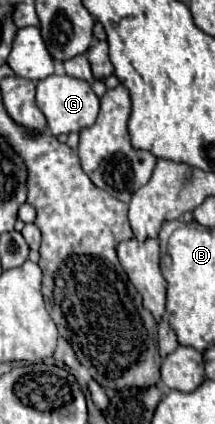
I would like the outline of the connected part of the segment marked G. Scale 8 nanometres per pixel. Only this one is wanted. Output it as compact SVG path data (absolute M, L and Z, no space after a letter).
M49 75L37 83L37 107L43 111L49 131L53 135L61 135L91 127L99 113L99 97L83 79L75 79L69 75Z

